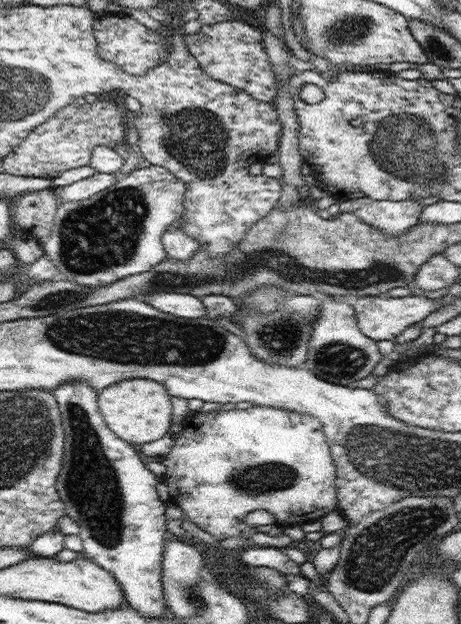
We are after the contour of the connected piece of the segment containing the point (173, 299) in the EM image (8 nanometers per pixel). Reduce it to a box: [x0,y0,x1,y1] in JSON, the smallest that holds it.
[143,293,210,319]

